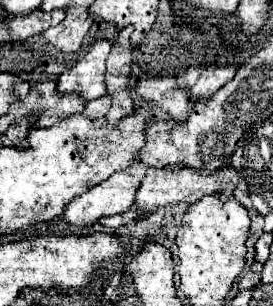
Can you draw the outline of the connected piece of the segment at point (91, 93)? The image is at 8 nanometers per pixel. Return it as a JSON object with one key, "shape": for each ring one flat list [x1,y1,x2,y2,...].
{"shape":[[97,41,89,53,73,69,65,71,57,79,57,93,77,93,83,101,93,101,105,95,105,59,109,55,111,41]]}

